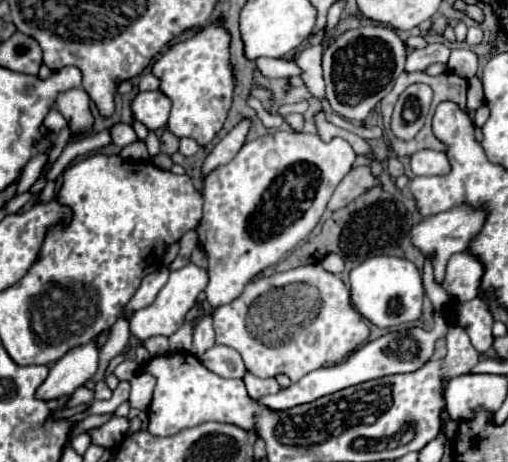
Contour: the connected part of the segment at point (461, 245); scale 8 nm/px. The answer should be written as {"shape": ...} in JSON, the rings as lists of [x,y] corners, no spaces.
{"shape":[[[457,206],[455,210],[447,210],[443,214],[435,214],[435,216],[429,216],[421,222],[417,222],[411,232],[409,232],[409,238],[411,238],[411,244],[415,248],[421,250],[421,254],[425,258],[431,258],[431,264],[433,264],[434,278],[437,280],[437,284],[443,282],[443,276],[445,276],[445,266],[449,262],[449,258],[457,252],[463,252],[467,250],[471,238],[481,230],[485,222],[485,212],[483,210],[471,210],[471,206]]]}

